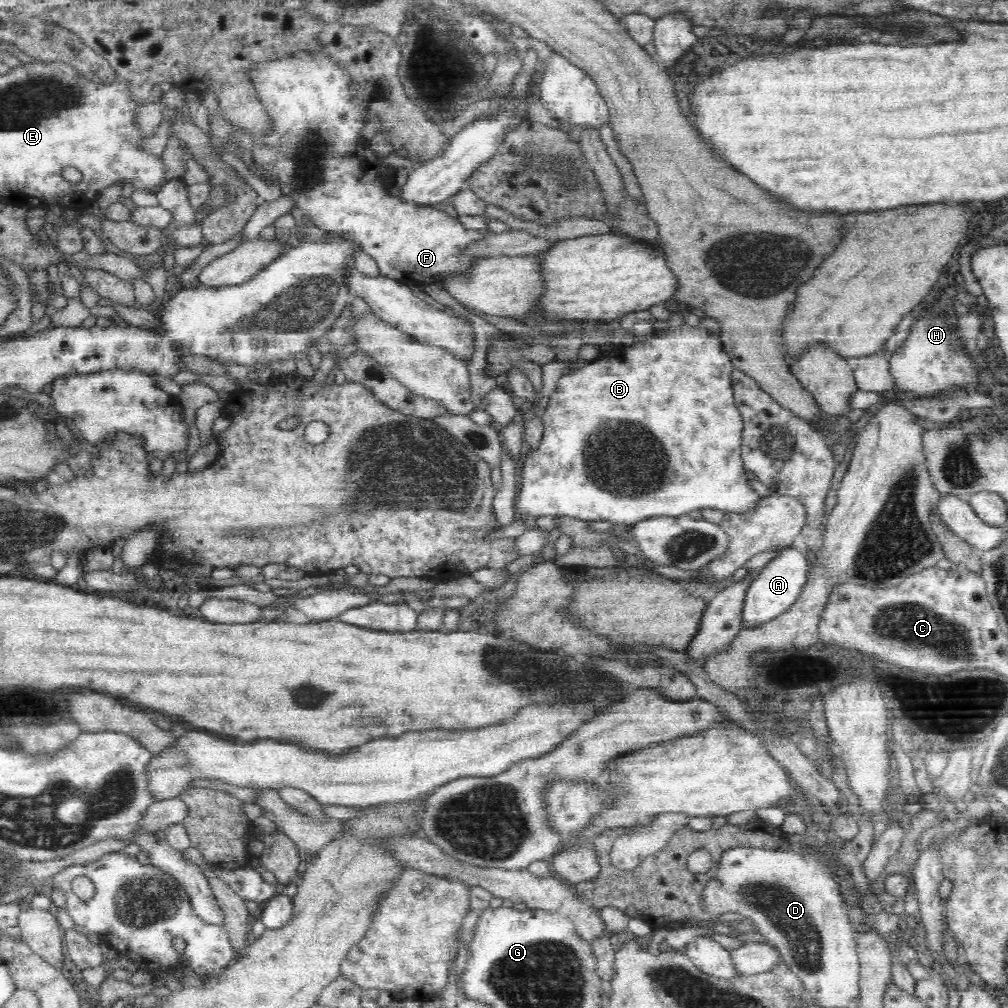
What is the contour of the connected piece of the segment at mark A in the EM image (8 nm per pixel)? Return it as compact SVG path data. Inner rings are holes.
M802 546L784 549L776 558L765 565L764 570L748 588L741 612L743 629L762 627L770 620L786 612L800 596L803 584L806 582L807 560Z

